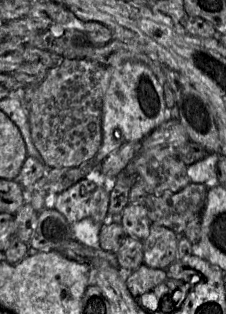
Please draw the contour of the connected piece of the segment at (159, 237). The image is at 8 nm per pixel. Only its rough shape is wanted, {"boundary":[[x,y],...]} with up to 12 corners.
{"boundary":[[151,223],[143,264],[166,270],[177,260],[174,231]]}

